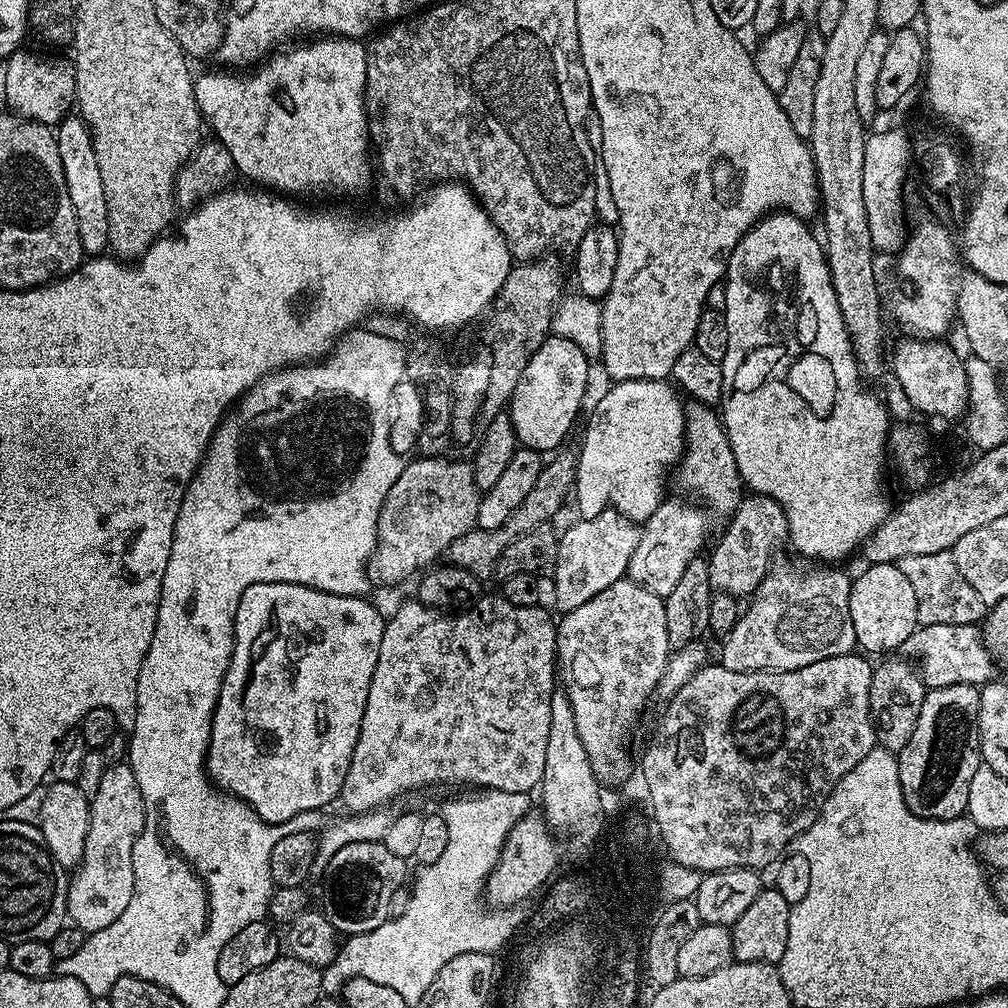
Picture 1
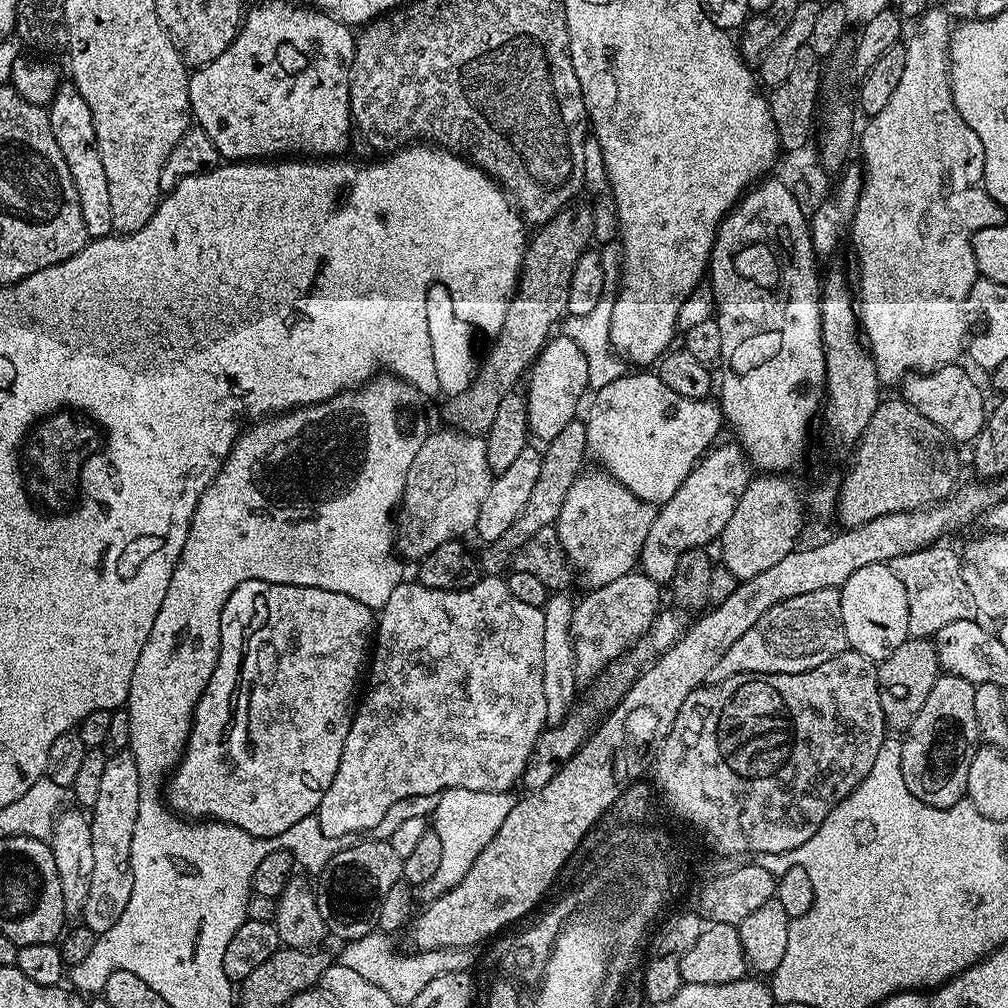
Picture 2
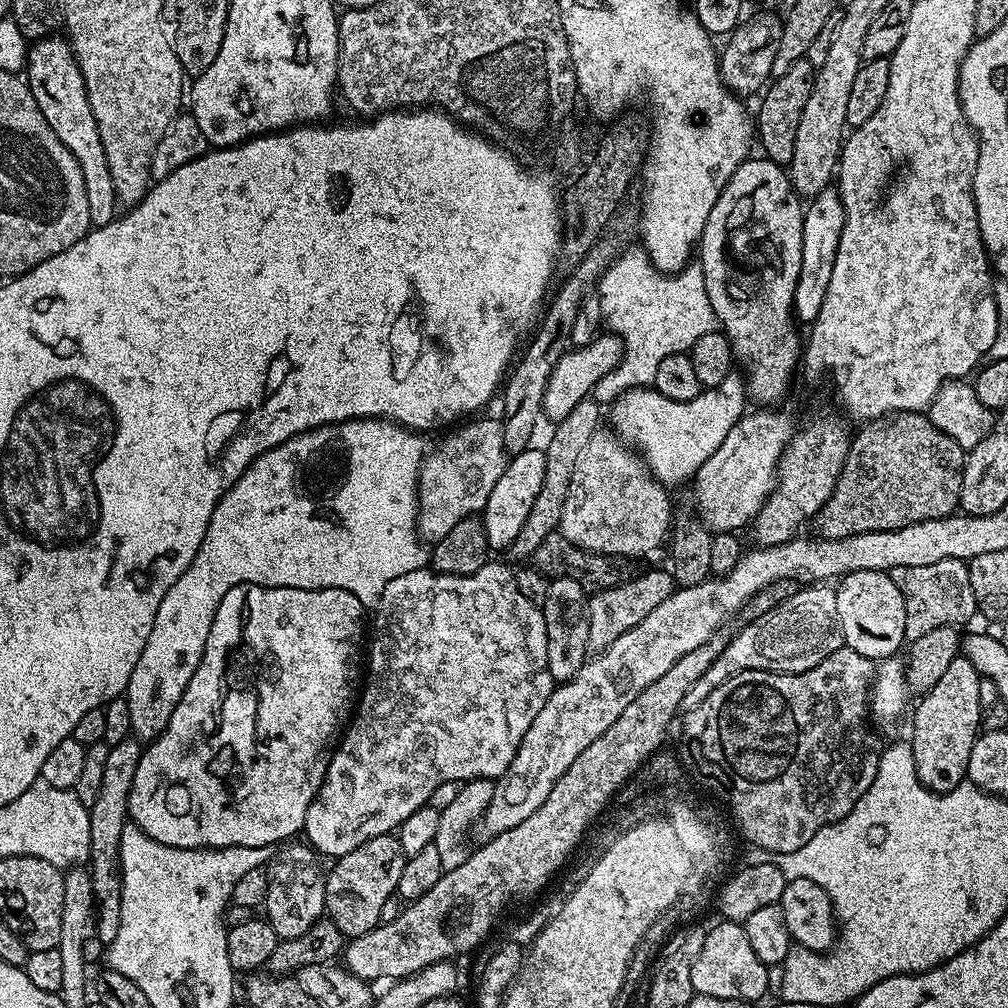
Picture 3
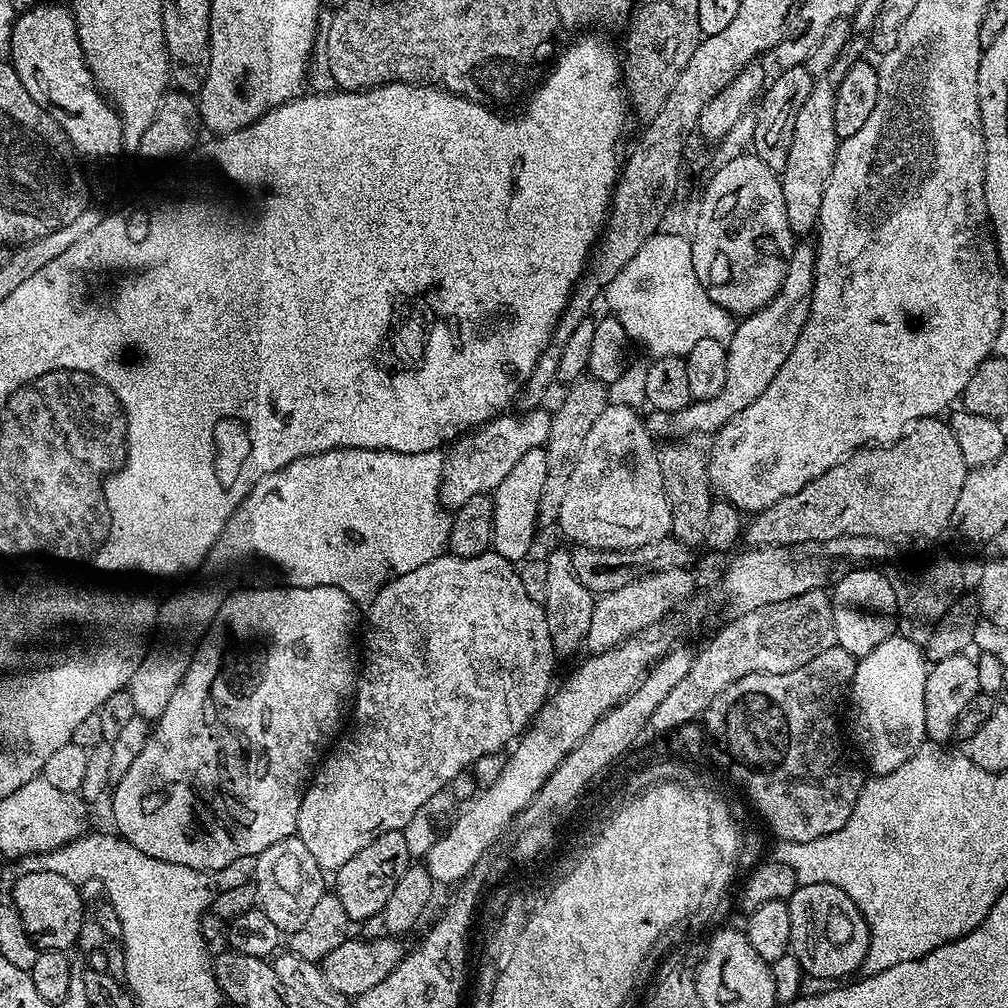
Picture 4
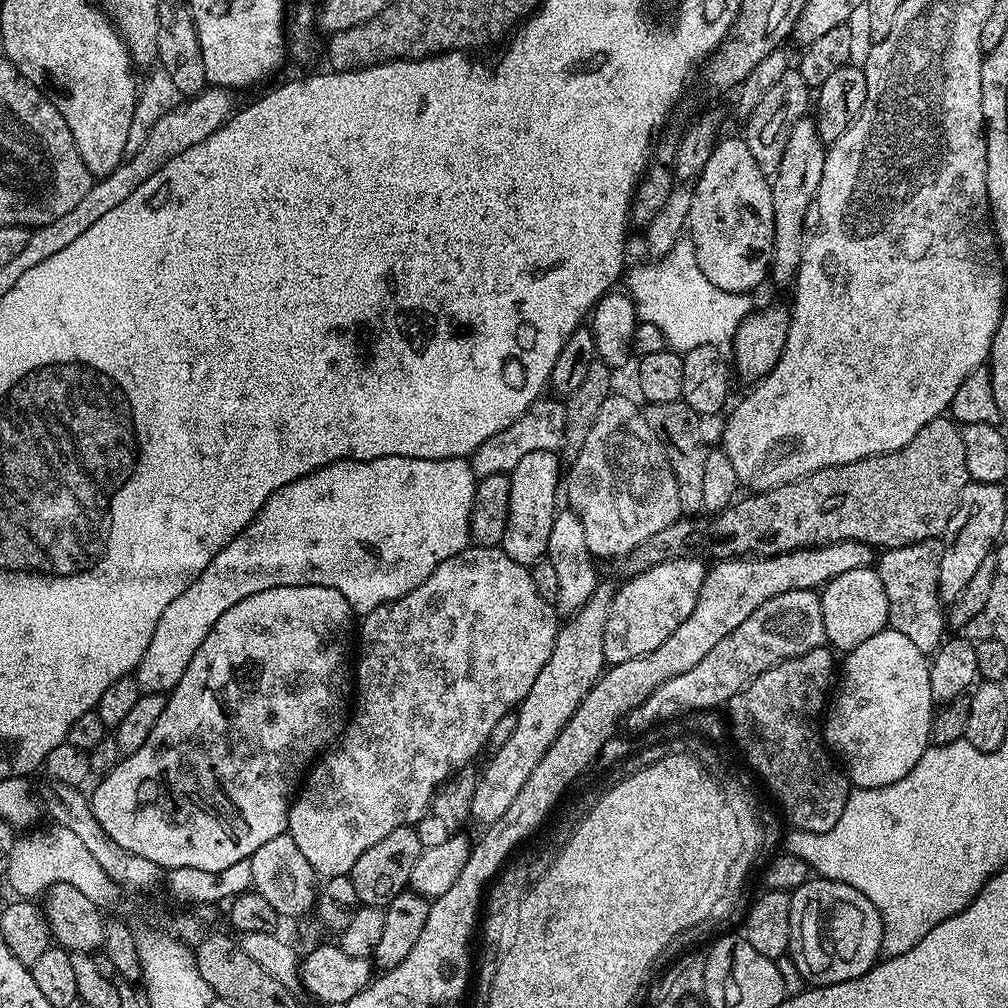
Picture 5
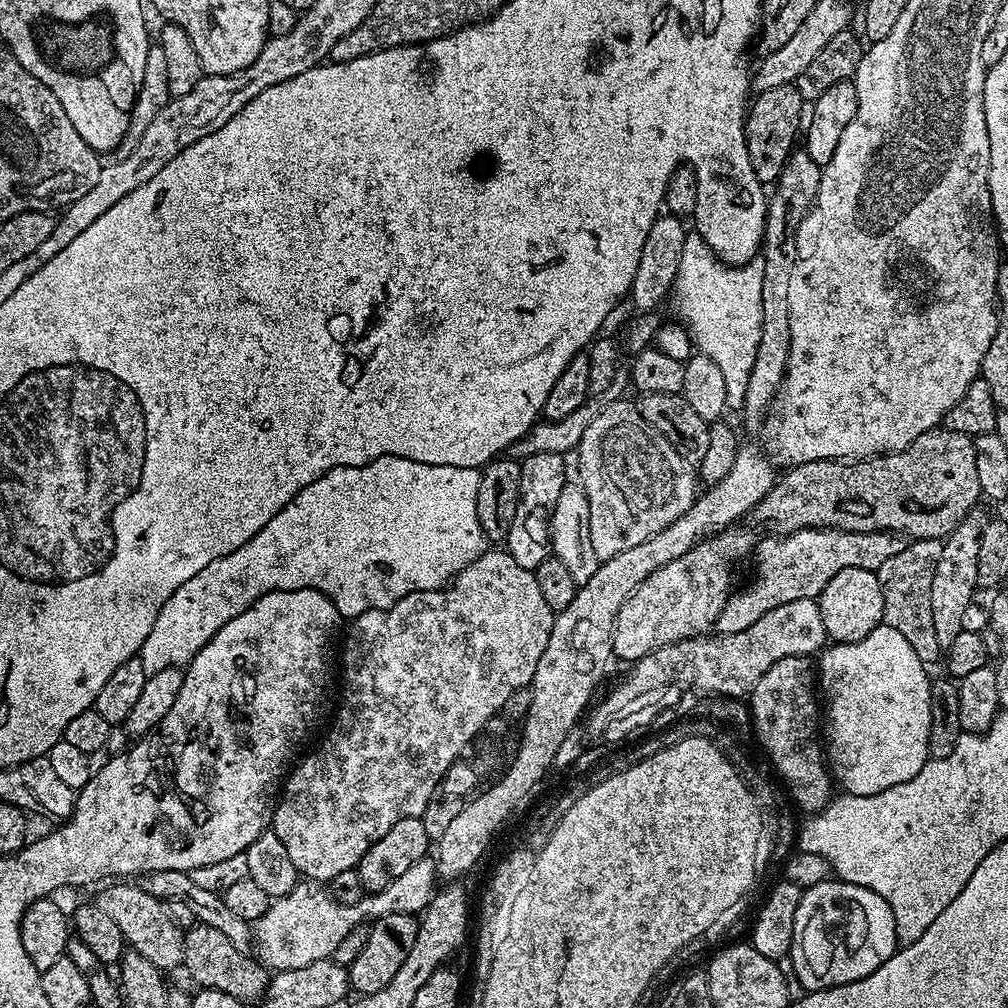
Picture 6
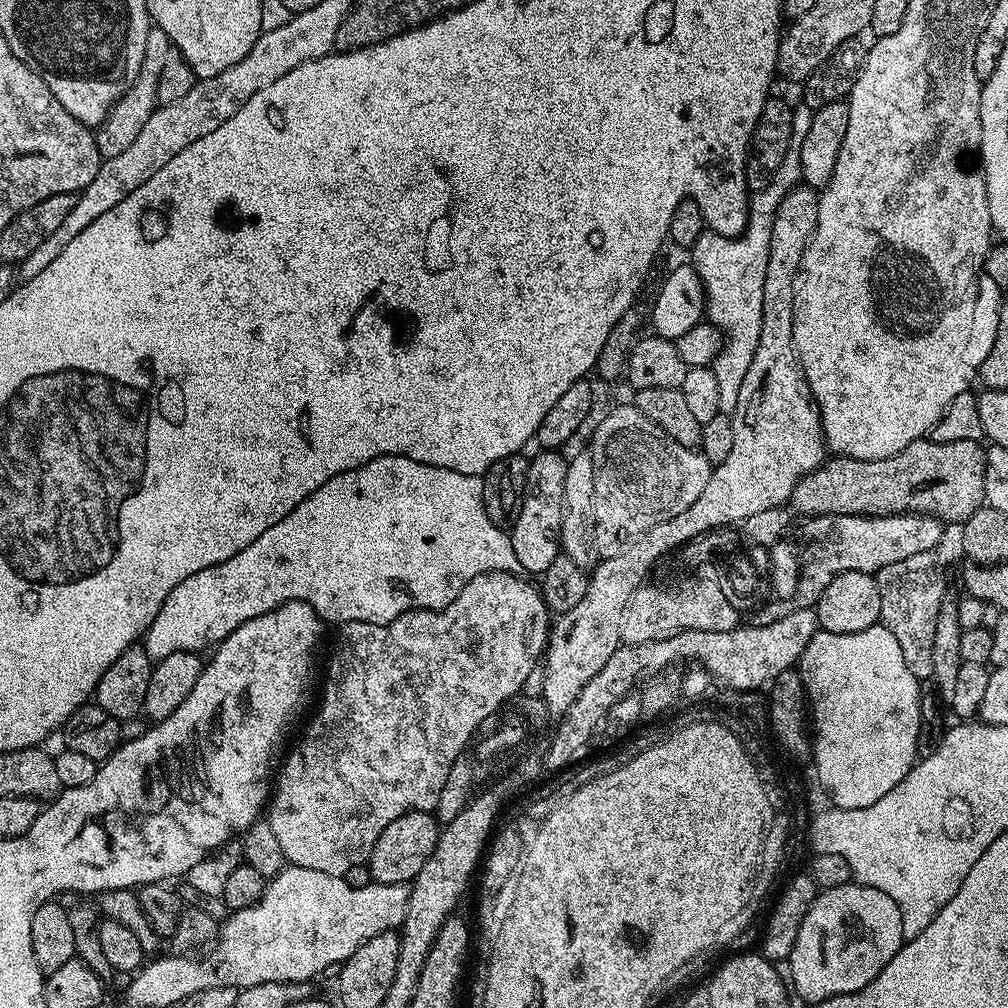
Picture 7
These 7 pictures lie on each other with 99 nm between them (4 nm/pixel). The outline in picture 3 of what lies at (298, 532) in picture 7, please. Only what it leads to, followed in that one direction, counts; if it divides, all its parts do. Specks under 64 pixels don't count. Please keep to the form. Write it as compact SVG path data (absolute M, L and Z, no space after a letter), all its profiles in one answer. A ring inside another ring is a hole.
M344 420L340 424L324 424L321 428L309 428L306 432L299 432L294 438L290 438L286 442L282 442L278 446L271 448L270 451L264 452L240 475L238 482L234 482L234 486L230 486L230 490L216 503L216 509L212 511L210 526L206 526L206 534L202 538L198 554L194 554L194 562L190 562L190 566L182 574L182 578L178 578L178 582L174 582L174 586L170 586L170 590L166 590L166 598L162 598L162 602L158 606L158 614L154 614L154 626L150 630L150 638L146 638L146 650L142 650L142 658L138 658L138 666L134 666L134 674L130 674L126 699L130 706L130 722L132 723L133 733L141 741L151 742L155 740L163 728L170 722L170 714L174 714L174 706L178 706L178 702L182 698L182 694L186 690L190 678L194 678L194 670L198 670L198 662L202 662L202 654L206 650L206 638L210 638L210 626L214 626L214 614L218 610L222 598L226 598L226 594L234 586L238 586L239 584L261 584L264 588L301 588L302 590L337 588L338 590L346 590L350 594L354 594L354 598L358 598L358 602L362 602L365 609L372 610L375 609L376 603L380 601L382 590L386 590L386 586L390 586L390 582L394 582L394 578L402 578L402 574L410 574L410 570L418 570L429 563L429 549L422 543L420 533L416 530L416 483L420 477L420 464L424 461L426 455L424 440L425 437L421 433L402 428L399 424L393 424L391 420Z

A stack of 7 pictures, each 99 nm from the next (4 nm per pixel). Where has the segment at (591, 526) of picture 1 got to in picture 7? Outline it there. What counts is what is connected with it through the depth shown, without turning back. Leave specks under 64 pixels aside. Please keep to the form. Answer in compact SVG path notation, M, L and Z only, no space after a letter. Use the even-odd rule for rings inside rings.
M631 403L624 404L621 408L616 408L613 412L608 412L601 418L600 425L592 432L590 451L592 453L592 461L594 462L594 542L601 558L612 556L615 552L619 552L628 541L636 536L640 536L646 530L650 530L650 526L658 526L658 522L666 522L666 518L674 518L682 510L694 506L694 502L698 502L698 494L702 494L702 490L706 490L706 482L712 476L712 469L714 467L704 457L703 452L674 442L674 438L667 436L658 424L650 422L650 418L643 416Z

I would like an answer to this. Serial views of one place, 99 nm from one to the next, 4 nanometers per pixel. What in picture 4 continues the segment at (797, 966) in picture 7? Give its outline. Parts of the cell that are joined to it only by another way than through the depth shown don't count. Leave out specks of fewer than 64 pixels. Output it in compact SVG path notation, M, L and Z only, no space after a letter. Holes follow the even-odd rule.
M801 883L787 900L790 910L790 952L809 977L825 982L838 982L863 965L870 946L866 918L850 902L846 890L829 884Z

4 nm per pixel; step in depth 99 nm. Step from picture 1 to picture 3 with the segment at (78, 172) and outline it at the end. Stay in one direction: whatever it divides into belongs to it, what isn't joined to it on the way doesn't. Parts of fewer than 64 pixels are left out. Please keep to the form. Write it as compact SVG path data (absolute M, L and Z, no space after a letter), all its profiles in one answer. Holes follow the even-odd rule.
M53 34L47 40L37 40L29 47L26 79L34 94L34 102L38 102L38 110L42 110L42 118L50 122L50 130L54 130L62 146L66 146L66 150L74 154L82 170L82 182L86 186L86 206L90 206L92 228L101 228L118 215L114 178L106 162L106 150L98 134L96 116L90 110L82 70L72 52L71 44L67 39L60 37L59 40L58 37L59 35Z

